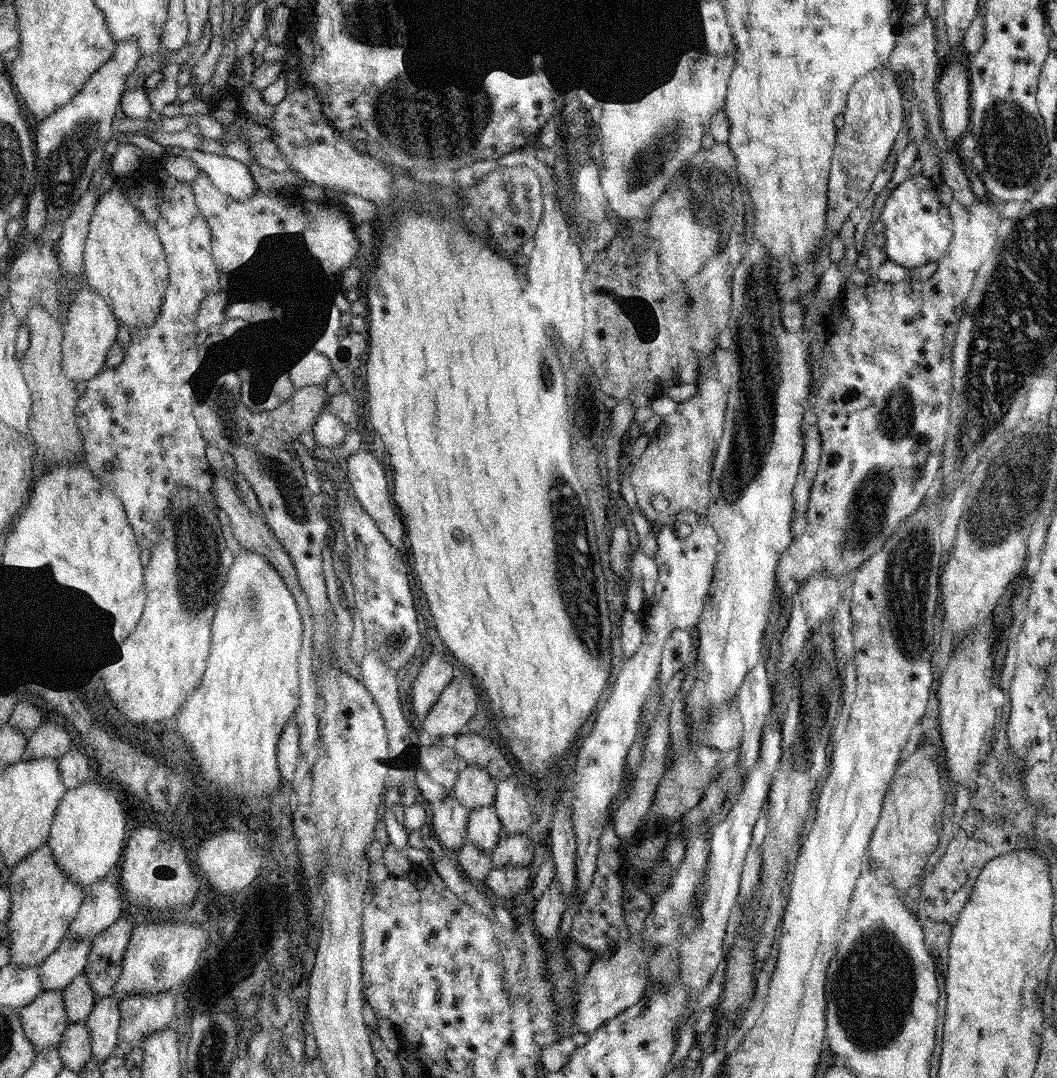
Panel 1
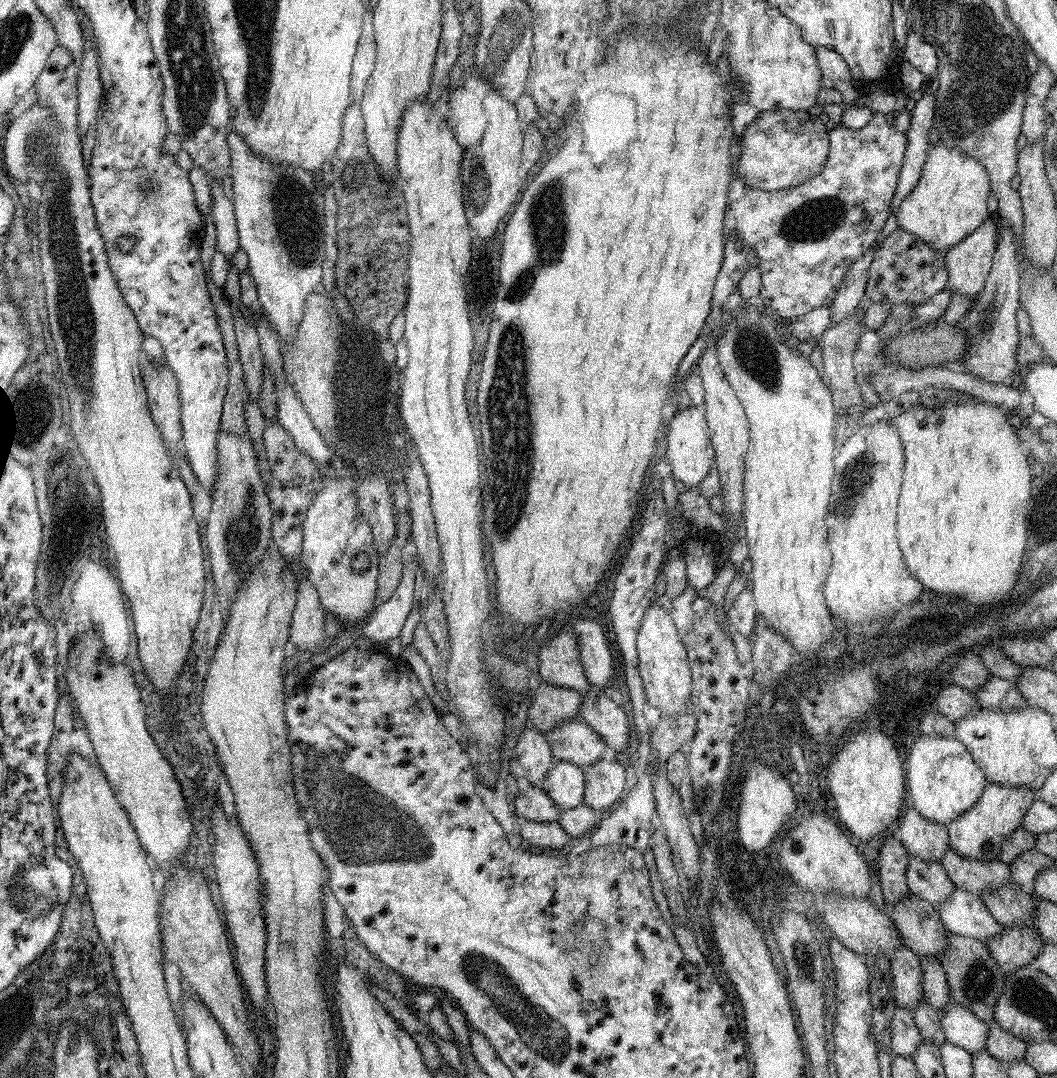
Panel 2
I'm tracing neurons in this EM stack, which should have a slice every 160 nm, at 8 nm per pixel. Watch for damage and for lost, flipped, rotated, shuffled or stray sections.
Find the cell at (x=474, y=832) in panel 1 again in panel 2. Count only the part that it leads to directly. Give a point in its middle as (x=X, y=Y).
(x=566, y=783)

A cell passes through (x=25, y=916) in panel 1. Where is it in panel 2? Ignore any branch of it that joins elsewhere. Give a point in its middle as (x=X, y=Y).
(x=977, y=835)

